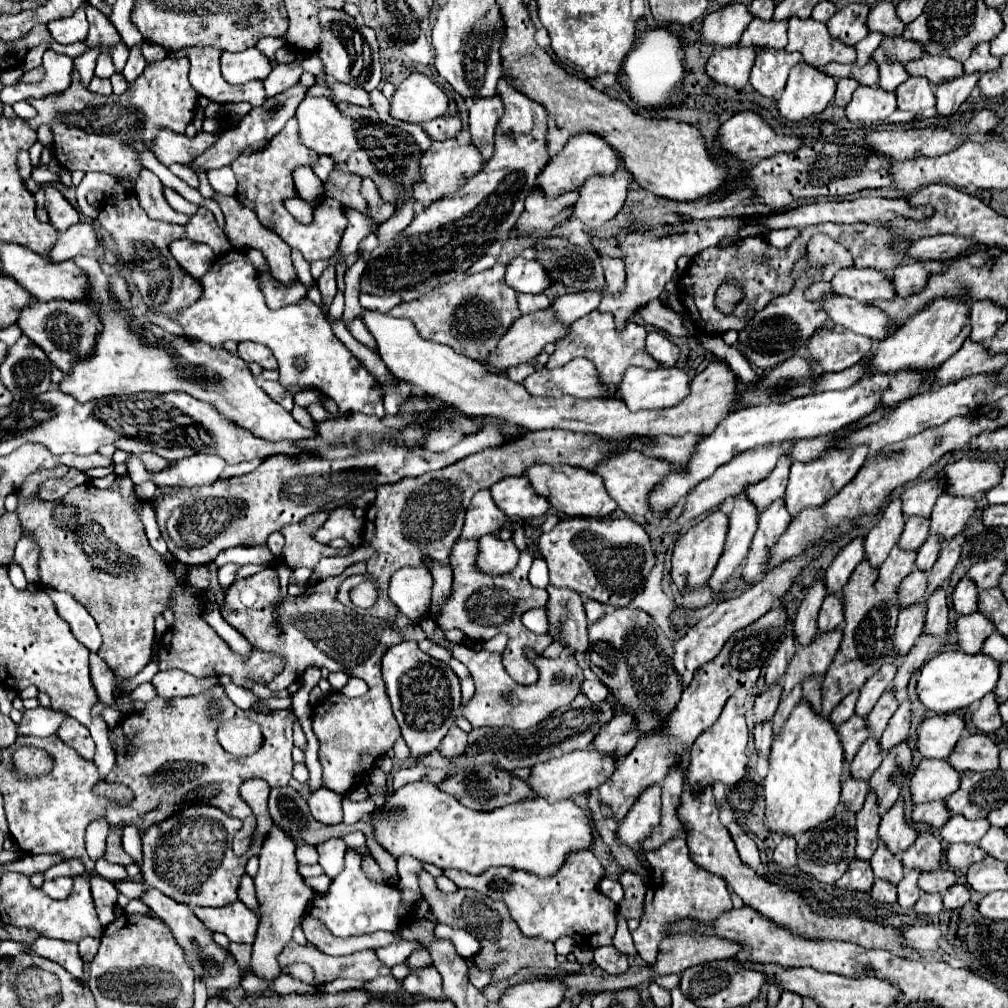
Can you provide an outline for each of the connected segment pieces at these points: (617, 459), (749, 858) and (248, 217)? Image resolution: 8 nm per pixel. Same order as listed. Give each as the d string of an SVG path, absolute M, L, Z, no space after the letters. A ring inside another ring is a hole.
M625 450L625 452L619 452L617 456L613 456L613 460L605 460L605 464L601 464L601 468L595 468L593 472L603 476L609 496L613 496L613 500L619 504L619 508L625 514L643 518L647 524L651 524L657 518L661 520L661 516L657 516L657 512L653 512L649 508L649 496L665 480L665 476L669 476L671 472L679 472L679 466L653 458L653 456L643 456L637 450Z
M731 822L727 826L727 830L729 830L729 834L731 834L731 838L733 838L735 846L737 846L741 862L747 864L749 868L753 868L755 872L761 872L761 860L759 860L759 850L757 850L755 840L749 834L745 834L741 830L741 826L735 824L735 822Z
M217 194L215 202L221 206L221 210L225 214L225 236L231 242L233 248L255 248L255 250L261 250L267 256L267 260L269 260L273 278L277 278L277 280L291 280L295 276L295 268L293 268L291 256L289 256L289 246L273 230L265 228L257 220L257 216L255 216L253 210L245 208L237 198L223 196L223 194Z

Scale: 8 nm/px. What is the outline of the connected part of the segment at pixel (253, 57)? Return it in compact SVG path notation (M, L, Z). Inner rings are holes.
M257 48L245 52L223 52L221 54L221 74L229 84L245 84L251 80L265 80L271 72L269 60L261 56Z

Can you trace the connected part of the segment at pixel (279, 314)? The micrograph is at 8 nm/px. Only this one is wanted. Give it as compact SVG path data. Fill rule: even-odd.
M229 250L215 256L213 266L199 278L203 286L201 298L185 312L179 312L175 320L185 328L185 336L205 342L209 346L221 346L227 340L259 342L265 344L279 362L281 384L315 386L319 392L339 404L341 414L367 414L383 416L383 388L365 370L365 366L335 338L325 314L309 298L297 304L269 310L265 306L263 292L259 288L259 272L243 250ZM295 358L305 358L305 368L297 372Z

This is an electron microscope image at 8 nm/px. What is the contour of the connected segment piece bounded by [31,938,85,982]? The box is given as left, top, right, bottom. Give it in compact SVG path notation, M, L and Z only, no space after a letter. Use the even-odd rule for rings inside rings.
M39 938L31 944L31 952L41 954L49 960L61 962L73 978L85 982L85 970L83 970L83 960L77 954L77 944L73 942L63 942L63 940L51 940L51 938Z

